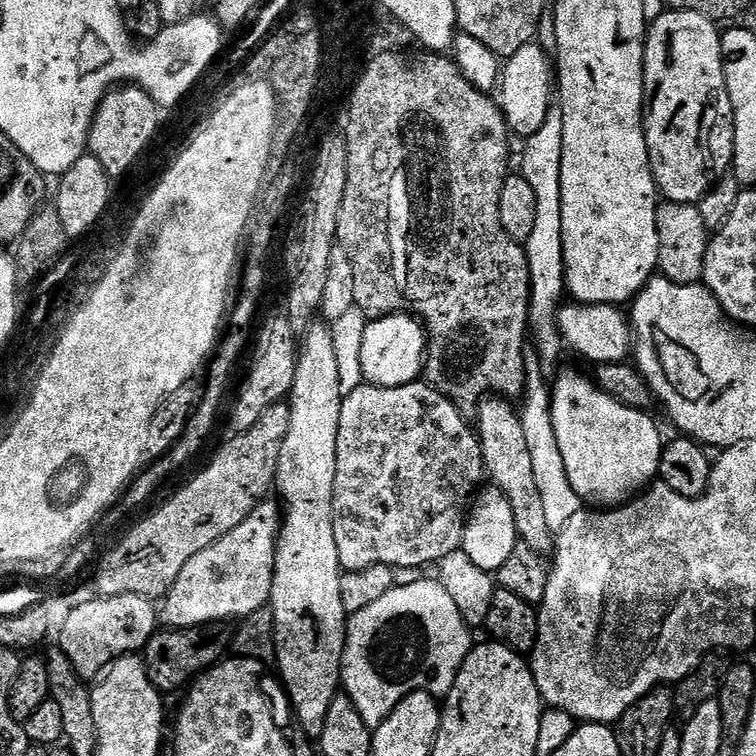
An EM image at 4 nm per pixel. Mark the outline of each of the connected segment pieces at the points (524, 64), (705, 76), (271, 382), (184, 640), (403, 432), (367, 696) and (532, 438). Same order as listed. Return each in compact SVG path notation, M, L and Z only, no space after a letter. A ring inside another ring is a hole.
M533 42L522 46L518 54L507 57L498 85L498 103L509 129L520 138L533 135L546 122L547 111L554 103L554 64L549 53Z
M665 10L650 24L644 37L644 137L652 176L665 201L699 205L702 197L733 167L736 123L732 99L726 90L721 35L717 21L702 18L702 14Z
M287 315L272 316L260 328L260 337L256 340L256 357L252 360L252 369L236 396L236 405L232 408L233 433L245 432L270 410L270 406L281 403L291 397L294 386L294 374L298 359L298 332L288 321Z
M228 622L201 624L199 628L157 630L148 639L147 646L142 649L142 659L150 682L160 693L168 694L175 688L182 687L183 689L189 682L195 681L197 677L207 672L209 668L221 663L229 655L233 644L234 628Z
M365 382L358 390L345 395L342 414L338 418L338 470L334 474L334 502L332 503L334 542L338 545L338 558L344 572L366 570L370 566L379 564L385 564L394 570L401 570L400 568L419 570L424 563L438 563L442 558L446 558L446 554L461 551L464 542L464 522L468 519L474 493L481 487L486 476L479 435L474 431L473 425L469 421L467 424L464 420L467 420L465 413L459 412L452 400L427 382L393 388L383 388L377 384Z
M416 578L413 584L401 583L374 606L351 613L348 621L348 640L344 644L344 667L342 669L343 691L358 706L362 722L370 729L376 729L386 717L412 692L431 692L437 698L447 697L454 686L460 667L474 647L473 633L465 624L454 598L446 594L440 583Z
M533 350L525 351L526 382L524 383L524 394L518 411L522 430L526 433L526 446L530 449L530 458L534 465L534 478L538 481L538 490L542 493L542 502L546 509L546 519L554 530L559 530L574 518L582 510L580 496L568 477L568 464L564 461L565 449L558 446L558 434L554 434L554 422L552 421L552 388L542 378L538 354Z

